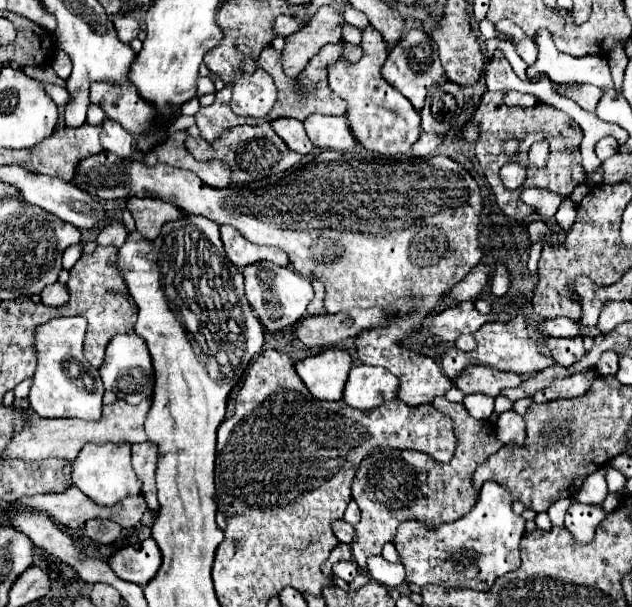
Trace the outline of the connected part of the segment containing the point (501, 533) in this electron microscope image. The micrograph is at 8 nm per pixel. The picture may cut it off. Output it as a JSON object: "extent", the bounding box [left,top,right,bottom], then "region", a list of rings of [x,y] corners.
{"extent":[396,481,524,591],"region":[[[486,481],[470,513],[438,529],[422,527],[418,521],[404,523],[396,533],[396,549],[404,557],[406,581],[418,587],[442,585],[474,591],[490,591],[494,581],[520,567],[520,541],[524,517],[512,511],[512,495],[496,481]]]}

